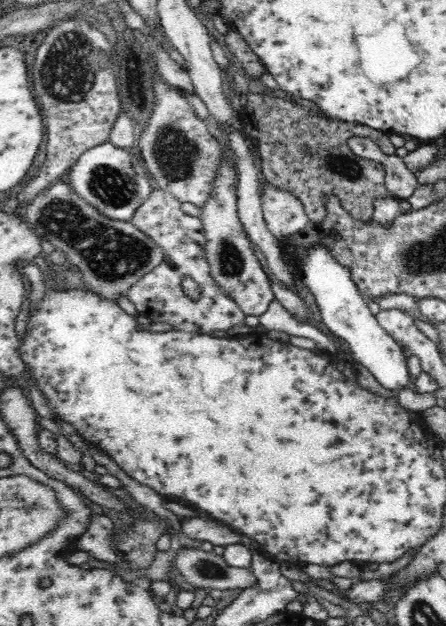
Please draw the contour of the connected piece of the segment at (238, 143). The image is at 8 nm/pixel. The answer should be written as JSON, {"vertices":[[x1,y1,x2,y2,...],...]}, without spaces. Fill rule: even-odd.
{"vertices":[[237,131,229,133,228,144,230,144,230,148,232,148,238,160,237,196,239,200,237,200,237,210,240,221,243,223,248,237,260,255,263,256,263,261,271,276,283,283,285,287,295,286,297,284,297,273,291,272,290,266,283,260,281,240,273,236,273,233,268,229,268,223,263,218,262,201,259,200,259,194,257,193,257,170,253,165,251,152,245,144,245,134,237,133]]}

